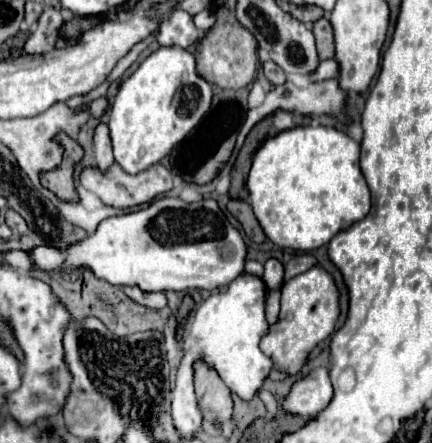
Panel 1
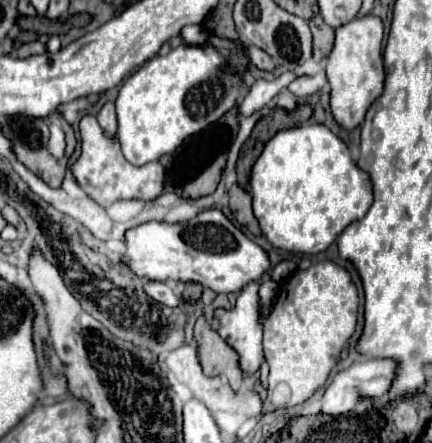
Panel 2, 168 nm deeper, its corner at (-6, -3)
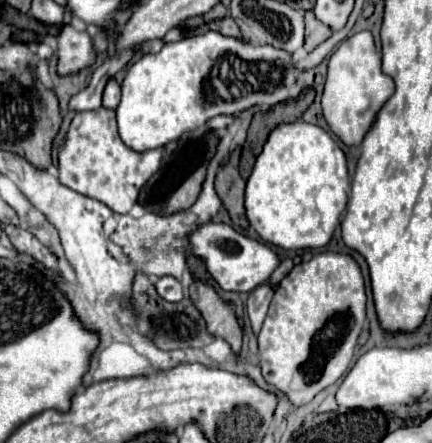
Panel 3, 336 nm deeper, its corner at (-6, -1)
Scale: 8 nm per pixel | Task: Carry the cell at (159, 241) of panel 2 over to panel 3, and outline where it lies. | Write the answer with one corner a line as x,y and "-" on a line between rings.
220,221
202,223
198,225
198,229
190,231
188,233
188,253
204,261
208,273
224,291
236,291
236,293
252,291
254,287
268,281
268,277
280,263
276,253
268,245
252,237
246,237
234,231
230,225
220,223

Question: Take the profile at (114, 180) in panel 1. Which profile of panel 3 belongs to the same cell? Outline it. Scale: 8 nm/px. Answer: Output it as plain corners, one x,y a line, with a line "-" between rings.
104,107
94,111
80,111
74,115
64,145
58,155
60,183
96,201
102,201
116,213
128,213
138,201
140,189
160,169
162,149
136,153
126,147
116,129
114,111

